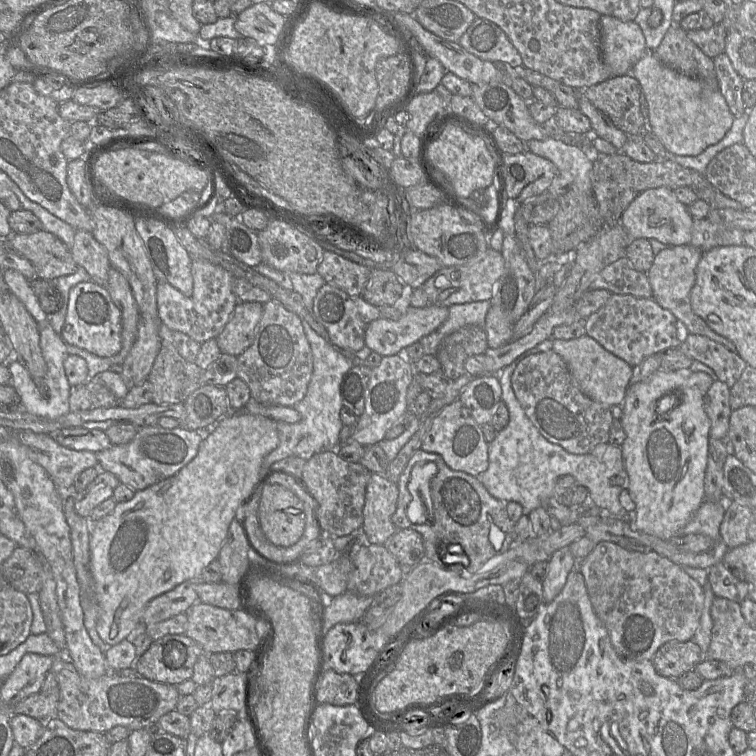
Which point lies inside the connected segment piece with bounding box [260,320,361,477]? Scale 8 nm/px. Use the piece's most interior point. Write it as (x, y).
(318, 430)

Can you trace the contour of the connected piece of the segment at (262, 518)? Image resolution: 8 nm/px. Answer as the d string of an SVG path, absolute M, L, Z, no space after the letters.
M267 484L263 487L258 516L264 535L276 546L294 545L305 529L302 501L279 484Z

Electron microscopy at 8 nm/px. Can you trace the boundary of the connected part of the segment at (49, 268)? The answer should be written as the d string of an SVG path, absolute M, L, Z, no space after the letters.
M39 230L29 234L12 233L7 239L7 247L27 258L34 266L37 277L54 280L72 274L79 267L75 262L71 249L56 235Z

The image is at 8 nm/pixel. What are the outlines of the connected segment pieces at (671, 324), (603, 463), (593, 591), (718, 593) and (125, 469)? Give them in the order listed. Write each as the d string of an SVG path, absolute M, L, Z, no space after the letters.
M612 294L598 311L584 320L584 324L588 336L631 367L641 364L651 355L679 348L689 334L684 325L653 298L638 298L630 294Z
M553 338L547 339L521 354L499 373L490 374L497 375L500 382L502 389L501 401L508 408L509 421L506 427L499 431L494 440L489 443L488 468L477 478L493 497L503 503L517 502L523 507L524 514L529 514L532 510L541 507L543 500L554 496L555 485L560 477L571 475L578 485L588 489L590 500L603 509L605 515L621 520L630 520L629 512L619 502L619 496L624 488L610 483L611 478L614 476L621 476L624 484L628 483L622 447L604 443L597 445L593 451L587 454L569 453L560 445L549 442L537 430L526 416L515 396L511 376L518 363L529 355L549 351L552 347Z
M603 541L596 544L593 551L585 559L579 561L577 568L584 576L587 591L594 611L606 627L611 643L620 657L626 660L633 661L652 661L657 650L665 643L670 641L689 641L693 639L700 625L700 619L704 608L705 593L703 587L696 580L691 578L680 565L672 562L666 557L659 555L656 552L642 553L622 548L621 546L613 542Z
M723 561L708 569L708 582L716 597L726 598L741 603L748 598L750 585L740 580Z
M148 425L138 427L135 437L127 444L112 445L95 454L101 471L112 473L121 484L140 491L175 475L197 455L201 442L199 432L183 426L165 429Z

